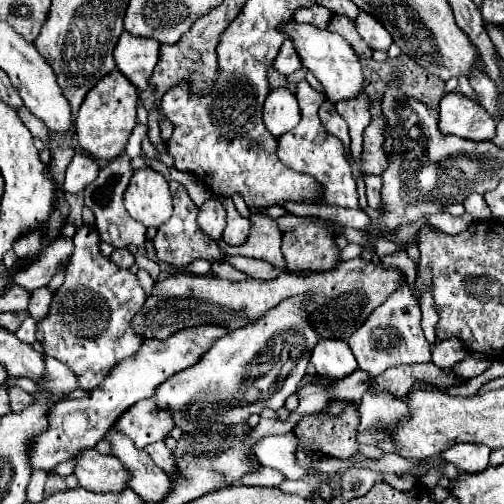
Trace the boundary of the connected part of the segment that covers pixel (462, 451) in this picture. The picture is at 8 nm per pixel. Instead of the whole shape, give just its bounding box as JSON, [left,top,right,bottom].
[441,444,491,474]

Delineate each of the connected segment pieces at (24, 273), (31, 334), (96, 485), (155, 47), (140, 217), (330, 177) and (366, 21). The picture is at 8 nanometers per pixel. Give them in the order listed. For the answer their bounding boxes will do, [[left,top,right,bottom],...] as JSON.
[[15,238,73,290],[17,316,35,344],[75,448,131,492],[113,32,161,90],[125,168,173,228],[277,80,357,208],[357,12,391,50]]

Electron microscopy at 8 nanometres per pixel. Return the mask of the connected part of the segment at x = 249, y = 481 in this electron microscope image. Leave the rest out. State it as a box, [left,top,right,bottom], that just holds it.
[241,468,285,488]

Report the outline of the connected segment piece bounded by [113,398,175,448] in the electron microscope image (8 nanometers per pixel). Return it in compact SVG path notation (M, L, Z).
M147 398L147 400L141 400L139 404L133 404L113 424L113 428L129 436L137 448L145 448L147 444L167 438L173 426L175 424L173 424L171 412L161 412L155 406L155 398Z

